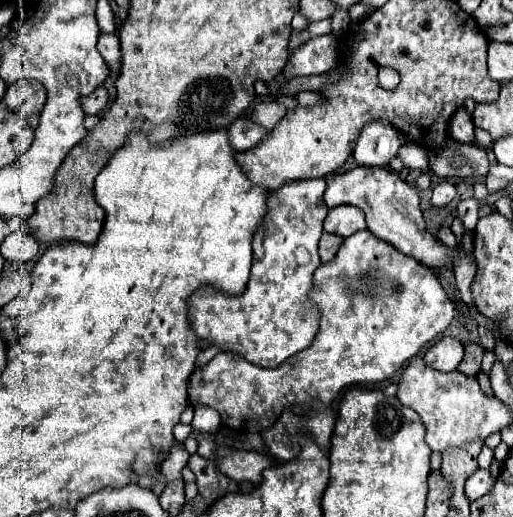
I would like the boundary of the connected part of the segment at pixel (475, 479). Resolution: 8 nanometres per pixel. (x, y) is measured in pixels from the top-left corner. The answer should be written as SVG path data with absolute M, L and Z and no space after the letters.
M475 471L475 475L471 475L465 483L465 493L469 497L469 501L477 501L479 497L487 495L495 485L495 479L491 477L489 471Z

